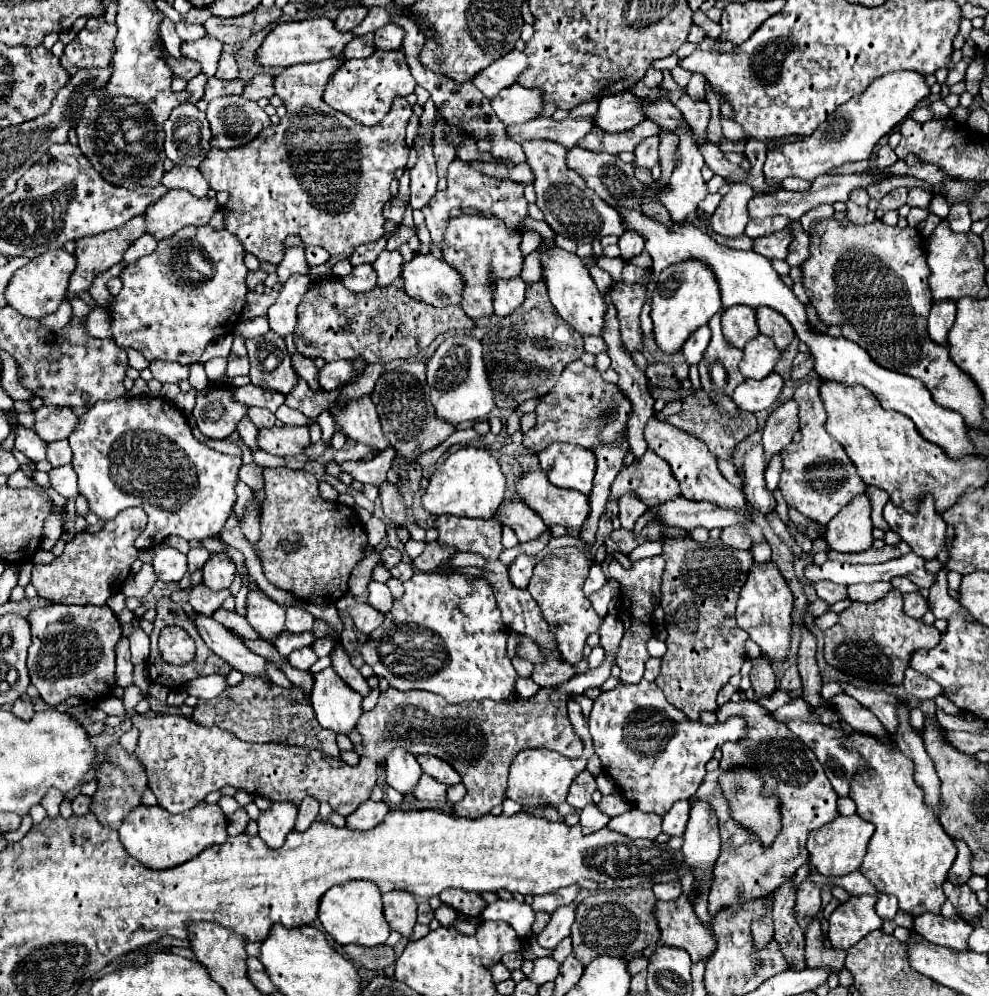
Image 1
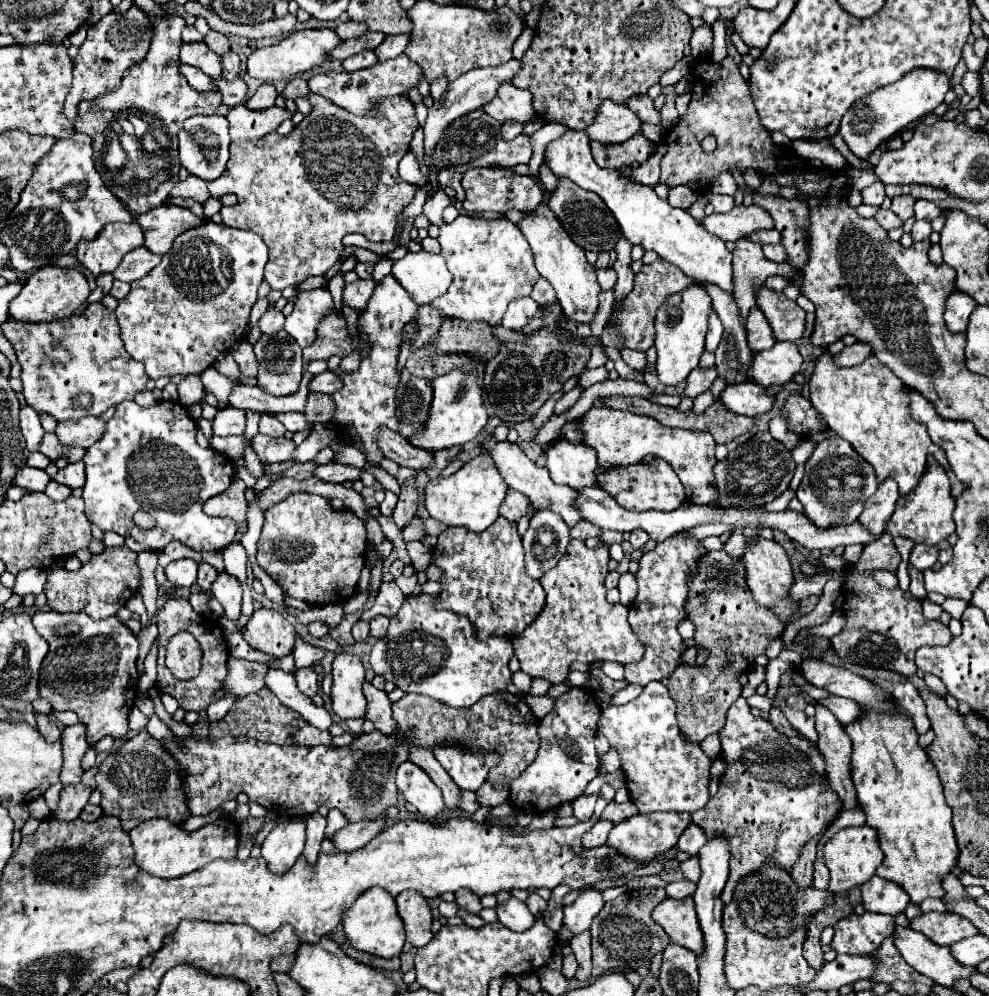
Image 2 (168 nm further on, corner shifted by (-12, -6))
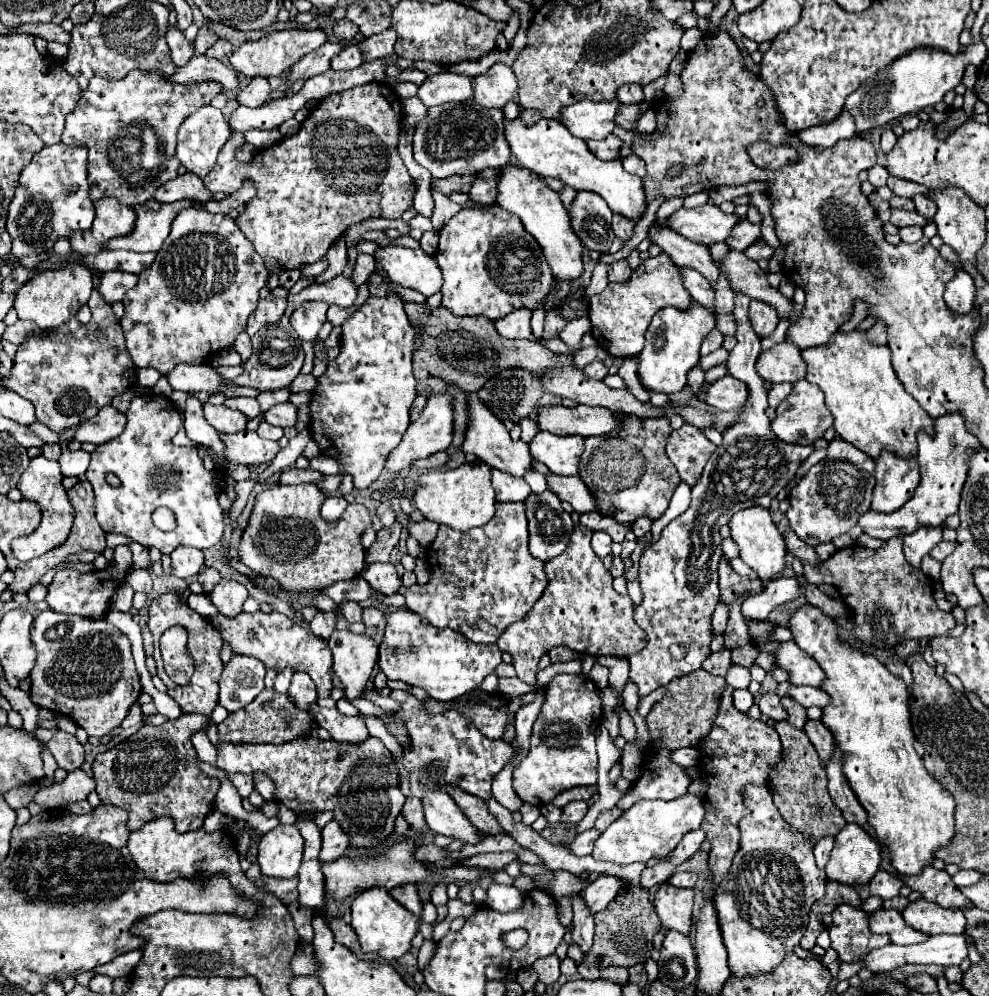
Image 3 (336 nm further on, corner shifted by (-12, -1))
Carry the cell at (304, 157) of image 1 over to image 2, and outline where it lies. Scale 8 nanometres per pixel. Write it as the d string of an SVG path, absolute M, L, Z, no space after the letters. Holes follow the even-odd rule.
M294 79L282 92L285 100L308 97L314 105L312 113L304 117L300 125L288 137L270 133L254 141L234 141L230 147L230 161L220 175L208 183L212 197L234 193L238 203L234 207L222 207L220 215L228 227L254 231L264 239L270 251L264 281L272 289L286 289L298 285L312 275L326 275L326 271L342 255L342 239L348 233L362 233L368 241L392 241L398 215L410 205L416 195L416 185L406 183L398 175L398 163L408 153L412 133L418 129L414 117L414 105L406 97L374 99L372 115L354 115L320 95L312 95L307 81Z

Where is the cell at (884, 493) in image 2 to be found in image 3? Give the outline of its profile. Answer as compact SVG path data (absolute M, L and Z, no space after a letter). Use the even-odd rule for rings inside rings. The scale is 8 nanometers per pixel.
M882 452L876 460L876 486L870 510L894 512L914 492L920 482L918 464L914 460L896 458L892 452Z

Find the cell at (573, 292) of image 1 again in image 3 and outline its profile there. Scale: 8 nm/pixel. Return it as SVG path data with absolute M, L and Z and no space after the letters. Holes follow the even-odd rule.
M508 164L506 168L502 168L498 184L500 184L498 186L498 206L502 206L504 210L508 210L510 214L520 218L520 222L524 224L528 234L532 234L532 238L544 250L544 258L552 268L552 276L556 280L566 280L566 282L578 280L584 272L584 264L582 264L584 246L578 240L578 236L572 232L568 212L562 206L558 192L550 190L538 178L538 174L532 174L532 170L524 170L522 166L514 166L514 164Z

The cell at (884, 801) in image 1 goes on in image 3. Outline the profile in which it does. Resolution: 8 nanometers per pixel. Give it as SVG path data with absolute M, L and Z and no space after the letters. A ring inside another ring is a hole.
M804 604L790 618L790 630L794 642L812 656L820 668L826 672L826 682L822 688L832 696L832 704L824 708L822 722L832 730L840 750L844 752L844 774L852 786L856 798L868 812L868 824L876 830L878 842L888 850L892 868L900 876L916 876L934 862L934 852L940 846L948 846L954 836L954 798L928 774L924 760L914 750L914 730L908 710L908 688L906 684L892 676L884 664L874 656L864 654L860 648L852 648L838 640L836 624L816 606Z

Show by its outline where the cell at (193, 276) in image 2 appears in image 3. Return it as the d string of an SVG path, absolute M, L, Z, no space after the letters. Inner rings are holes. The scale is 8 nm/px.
M186 208L172 222L172 232L156 254L152 266L138 274L138 284L124 296L124 316L120 320L126 348L138 368L154 368L168 374L176 364L204 364L216 352L234 344L236 336L246 330L246 320L258 304L258 294L268 282L268 270L256 254L256 248L234 220L226 214L210 214L206 210Z

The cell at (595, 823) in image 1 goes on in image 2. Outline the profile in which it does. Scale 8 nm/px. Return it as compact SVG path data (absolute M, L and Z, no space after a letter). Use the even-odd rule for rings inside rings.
M598 821L590 831L586 831L586 833L582 835L582 847L584 847L584 849L592 849L592 847L604 845L610 829L612 829L612 823Z

